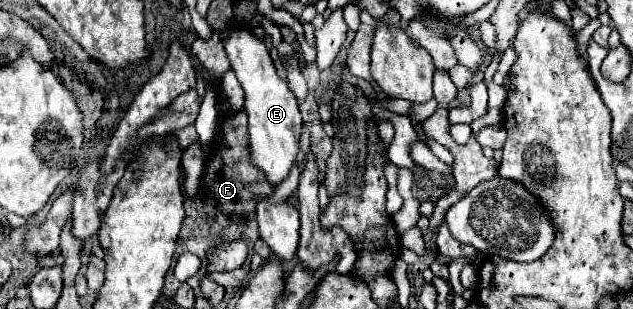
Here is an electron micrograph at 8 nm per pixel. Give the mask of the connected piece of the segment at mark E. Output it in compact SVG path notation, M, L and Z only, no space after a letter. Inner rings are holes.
M234 22L228 26L232 32L226 40L226 54L230 60L236 78L240 80L246 92L246 112L250 124L250 152L252 162L264 170L270 182L282 182L290 168L294 166L296 154L300 150L298 140L302 134L302 116L298 110L298 100L288 86L288 80L282 80L276 72L274 60L262 38L258 38L252 28L244 26L242 22Z

